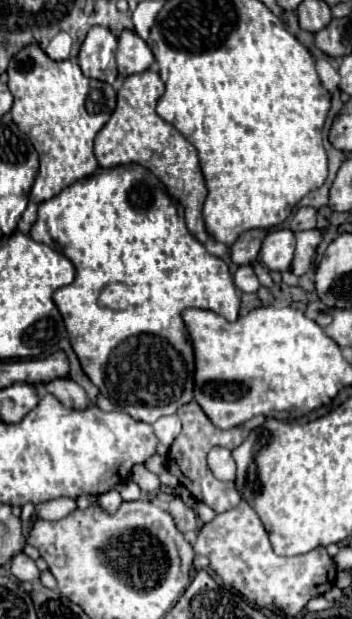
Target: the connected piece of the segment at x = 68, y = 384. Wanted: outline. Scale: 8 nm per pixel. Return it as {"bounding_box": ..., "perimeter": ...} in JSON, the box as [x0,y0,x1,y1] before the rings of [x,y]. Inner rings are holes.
{"bounding_box":[43,378,89,410],"perimeter":[[[55,378],[51,382],[45,382],[43,388],[49,394],[57,396],[63,402],[63,406],[67,406],[67,408],[83,410],[83,408],[89,406],[89,400],[87,400],[85,390],[79,384],[75,384],[73,380],[69,380],[69,378]]]}

